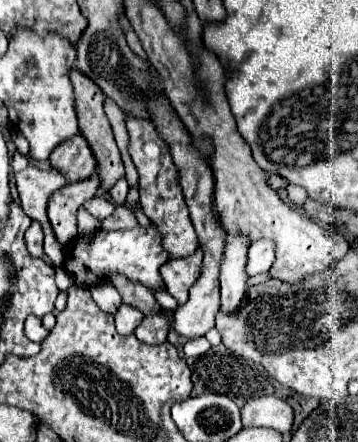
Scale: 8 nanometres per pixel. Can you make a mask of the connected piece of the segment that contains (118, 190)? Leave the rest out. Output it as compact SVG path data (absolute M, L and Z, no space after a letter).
M122 177L112 185L112 201L116 205L124 205L126 193L128 193L128 183L126 183L126 177Z

